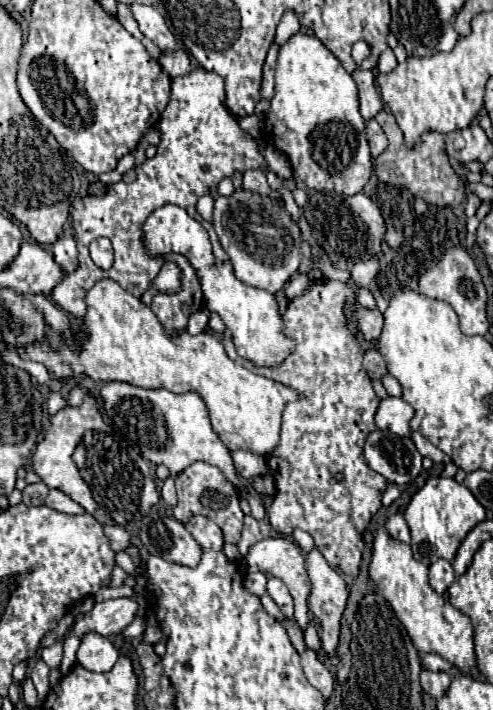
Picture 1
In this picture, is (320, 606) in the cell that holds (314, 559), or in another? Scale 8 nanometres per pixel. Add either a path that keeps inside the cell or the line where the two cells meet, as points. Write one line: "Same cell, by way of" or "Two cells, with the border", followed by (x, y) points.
Same cell, by way of (320, 583)

